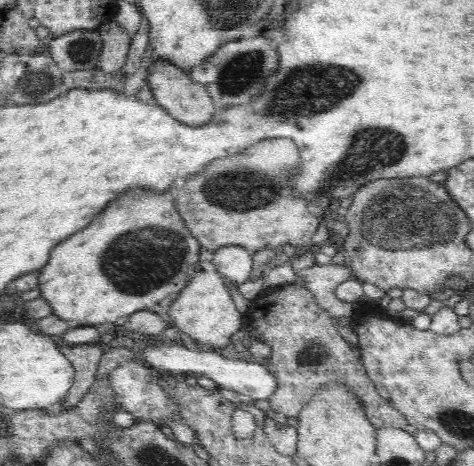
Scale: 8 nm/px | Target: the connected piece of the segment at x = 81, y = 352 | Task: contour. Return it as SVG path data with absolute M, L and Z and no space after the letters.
M97 341L93 344L84 345L62 345L61 354L69 359L71 366L75 369L75 380L73 386L66 394L63 406L64 410L71 410L81 402L81 398L88 393L88 390L95 382L96 370L98 369L101 357L105 348Z

